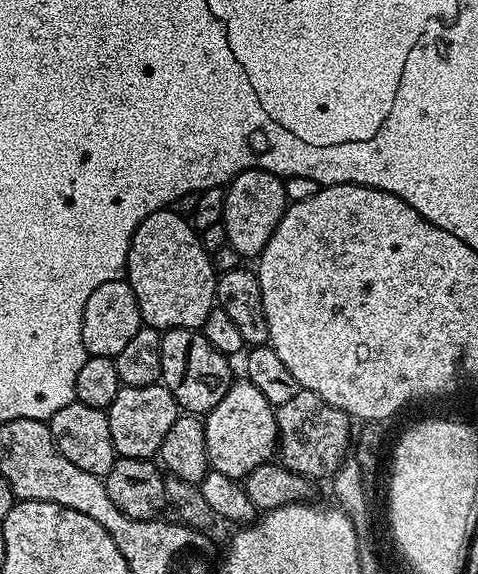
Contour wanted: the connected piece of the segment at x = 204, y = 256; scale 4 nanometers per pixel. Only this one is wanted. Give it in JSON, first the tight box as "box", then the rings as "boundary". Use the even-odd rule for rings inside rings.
{"box":[125,209,217,332],"boundary":[[[170,209],[154,211],[137,225],[131,238],[129,253],[127,254],[127,274],[125,282],[131,286],[137,297],[140,320],[146,326],[154,327],[160,332],[169,329],[202,328],[205,317],[209,317],[211,308],[216,306],[215,280],[217,272],[211,264],[211,256],[201,245],[199,232],[191,226],[184,216],[178,215]]]}

